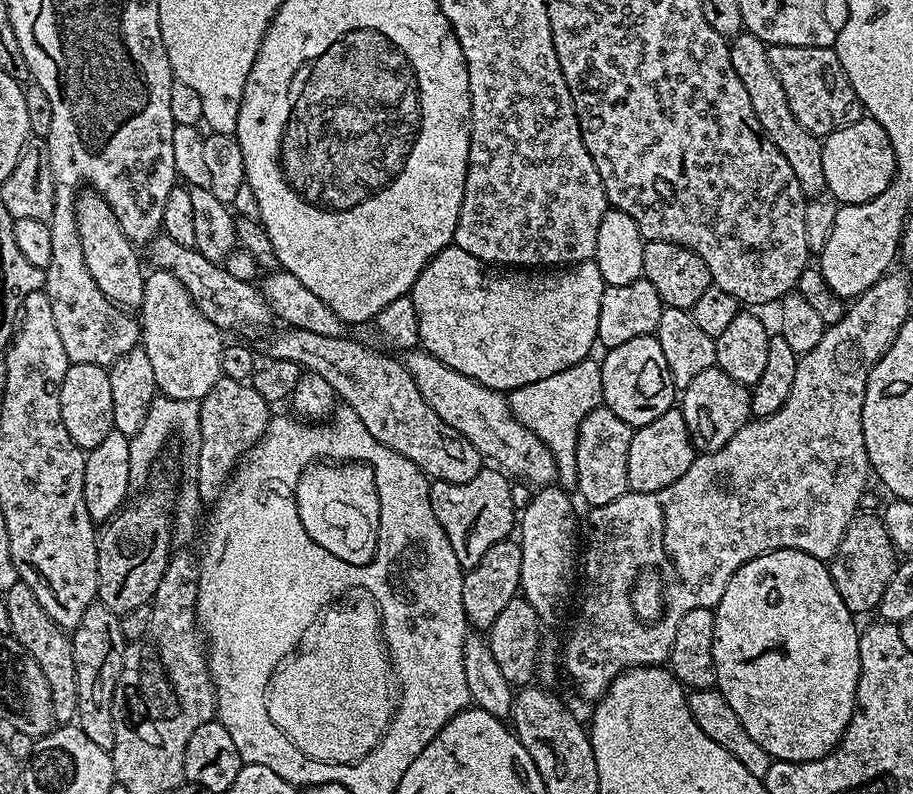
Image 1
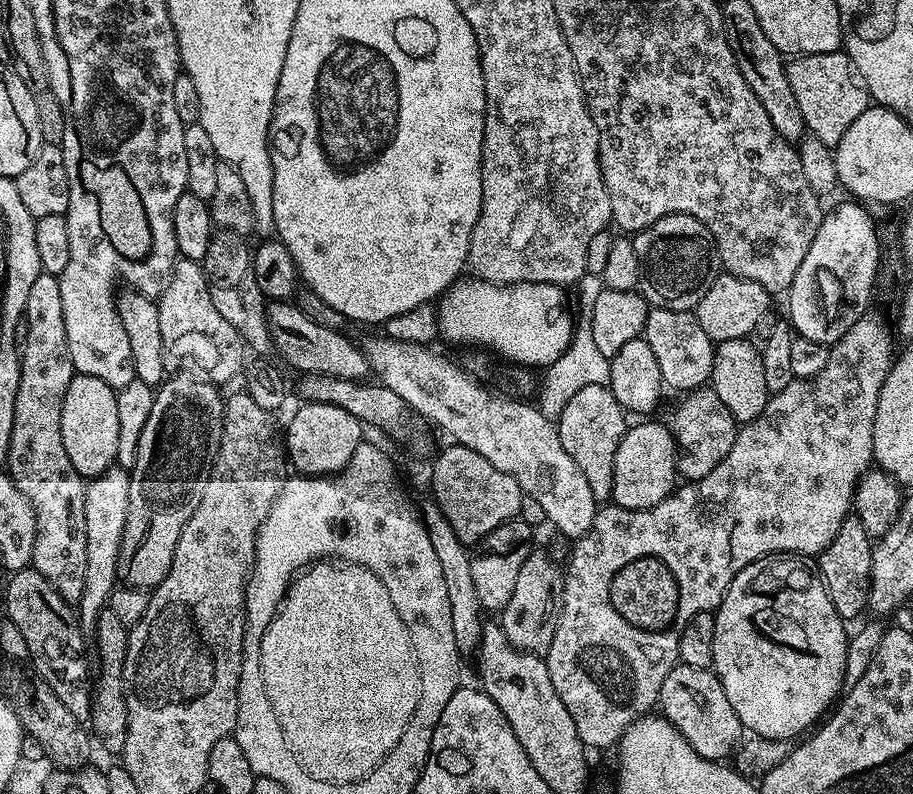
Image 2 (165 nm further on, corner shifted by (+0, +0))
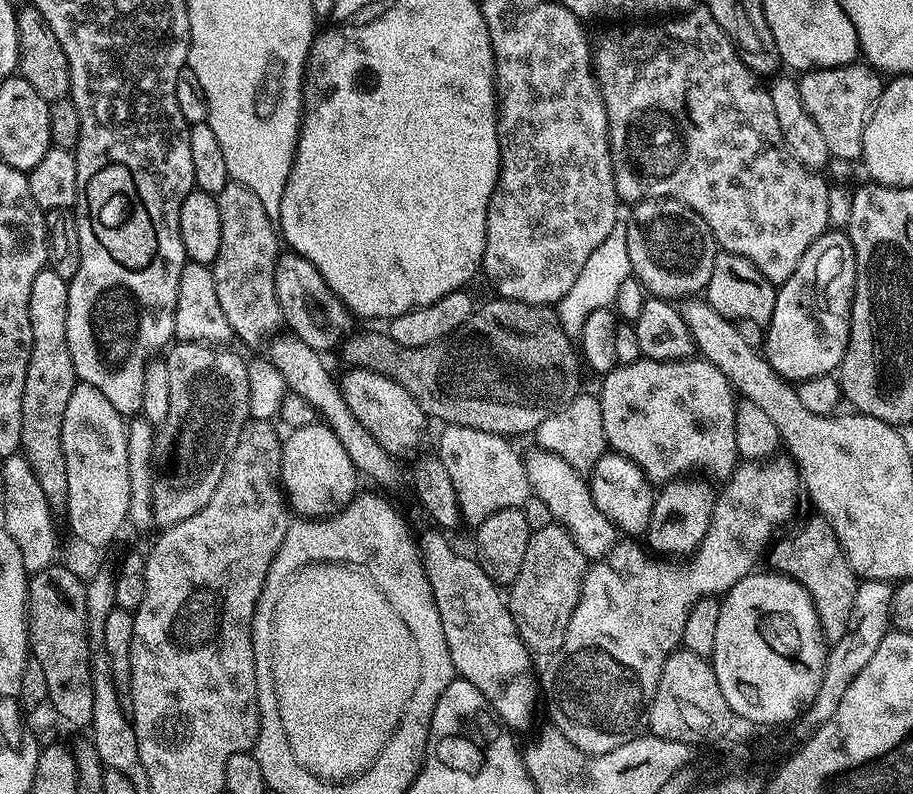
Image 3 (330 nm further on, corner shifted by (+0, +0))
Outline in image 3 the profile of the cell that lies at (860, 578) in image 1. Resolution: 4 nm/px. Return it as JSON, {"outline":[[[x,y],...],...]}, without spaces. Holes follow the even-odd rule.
{"outline":[[[819,514],[813,517],[813,520],[806,521],[789,540],[777,539],[771,545],[766,560],[772,563],[769,565],[780,575],[797,580],[808,591],[816,607],[825,641],[835,642],[842,638],[842,634],[846,634],[846,626],[850,626],[850,610],[854,610],[858,577],[844,556],[832,523]]]}

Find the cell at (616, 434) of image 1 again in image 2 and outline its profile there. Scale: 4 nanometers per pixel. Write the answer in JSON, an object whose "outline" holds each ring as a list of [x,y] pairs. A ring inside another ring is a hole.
{"outline":[[[606,384],[582,386],[570,402],[566,402],[566,410],[562,410],[560,419],[555,421],[558,438],[565,448],[566,454],[574,458],[578,470],[582,470],[590,491],[598,502],[611,501],[614,490],[614,454],[618,454],[618,442],[622,442],[624,433],[630,424],[626,419],[624,407],[614,398],[611,388]]]}

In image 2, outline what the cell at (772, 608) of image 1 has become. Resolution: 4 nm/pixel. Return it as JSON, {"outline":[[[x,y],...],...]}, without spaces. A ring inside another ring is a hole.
{"outline":[[[784,554],[779,558],[769,559],[767,562],[748,564],[734,578],[734,582],[730,582],[719,608],[714,613],[716,621],[714,622],[714,658],[711,669],[722,682],[722,690],[726,690],[726,699],[730,702],[730,706],[734,706],[734,714],[738,714],[745,729],[753,737],[761,736],[766,739],[782,739],[789,742],[803,737],[809,729],[819,725],[825,719],[826,713],[837,703],[842,692],[842,678],[846,670],[850,632],[849,629],[844,629],[847,628],[846,621],[838,614],[838,610],[834,610],[834,602],[830,602],[830,594],[824,589],[824,581],[813,569],[811,572],[804,564],[807,563],[803,559],[792,554]]]}

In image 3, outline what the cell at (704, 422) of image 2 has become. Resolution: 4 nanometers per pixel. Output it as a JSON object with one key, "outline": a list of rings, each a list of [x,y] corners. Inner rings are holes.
{"outline":[[[688,474],[683,478],[669,480],[661,487],[664,488],[661,492],[659,489],[655,493],[654,510],[650,514],[650,526],[646,533],[646,539],[655,553],[680,558],[695,552],[706,536],[718,492],[715,487],[712,489],[711,479],[699,480],[696,476],[699,475]]]}

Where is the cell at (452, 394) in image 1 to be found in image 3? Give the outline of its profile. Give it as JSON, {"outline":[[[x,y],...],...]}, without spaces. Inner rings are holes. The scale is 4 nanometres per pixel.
{"outline":[[[535,451],[523,457],[531,495],[542,498],[542,502],[550,506],[553,521],[572,535],[578,550],[582,550],[585,561],[600,560],[618,543],[618,529],[610,522],[610,518],[606,518],[606,514],[602,514],[602,510],[598,510],[598,506],[594,506],[587,479],[576,472],[570,462],[562,462],[558,454]]]}

